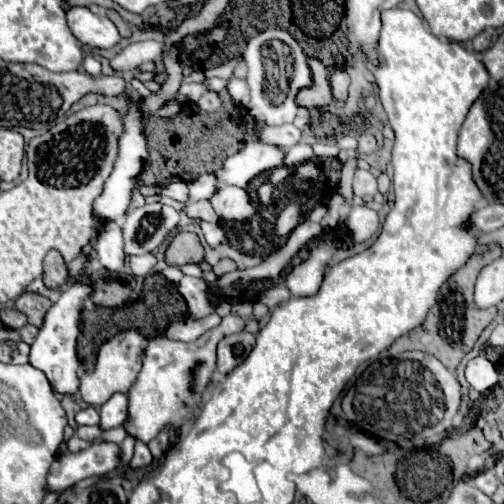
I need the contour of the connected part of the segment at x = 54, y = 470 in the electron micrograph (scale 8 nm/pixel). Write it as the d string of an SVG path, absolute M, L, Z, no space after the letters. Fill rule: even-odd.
M110 442L94 444L78 454L58 456L46 476L46 492L60 492L84 478L104 476L118 466L118 446Z

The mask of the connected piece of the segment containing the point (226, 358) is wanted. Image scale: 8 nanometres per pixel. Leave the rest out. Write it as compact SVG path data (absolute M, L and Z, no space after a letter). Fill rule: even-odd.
M242 330L238 334L230 334L218 342L218 370L222 374L232 372L238 364L246 360L250 350L254 348L254 334L248 330Z

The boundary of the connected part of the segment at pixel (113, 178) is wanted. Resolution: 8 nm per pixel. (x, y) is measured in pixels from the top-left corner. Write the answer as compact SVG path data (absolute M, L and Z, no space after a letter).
M134 108L130 114L124 116L124 134L120 136L120 142L118 142L118 158L114 162L114 170L110 174L110 178L106 180L104 184L104 190L102 194L96 198L94 202L94 214L96 216L102 216L102 218L108 218L108 220L114 220L114 218L122 218L128 204L130 204L130 198L132 198L132 188L134 188L134 180L136 176L140 174L142 166L144 166L144 156L146 156L146 138L144 138L144 118L140 114L138 108Z

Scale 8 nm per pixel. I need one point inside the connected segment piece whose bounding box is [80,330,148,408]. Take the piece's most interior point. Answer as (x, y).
(118, 361)

